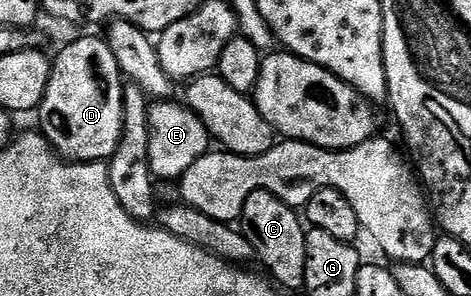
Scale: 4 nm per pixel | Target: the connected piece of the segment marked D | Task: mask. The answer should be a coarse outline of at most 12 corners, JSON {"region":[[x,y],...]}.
{"region":[[104,38],[55,55],[39,108],[62,160],[112,159],[127,86]]}

